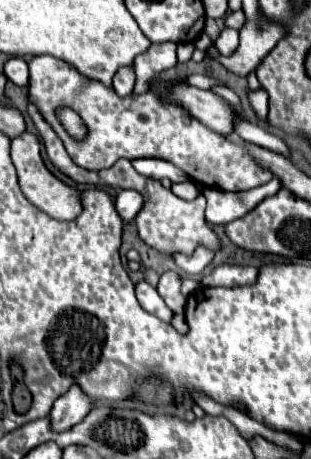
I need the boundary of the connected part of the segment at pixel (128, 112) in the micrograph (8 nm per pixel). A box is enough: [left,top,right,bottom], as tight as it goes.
[28,55,272,191]

